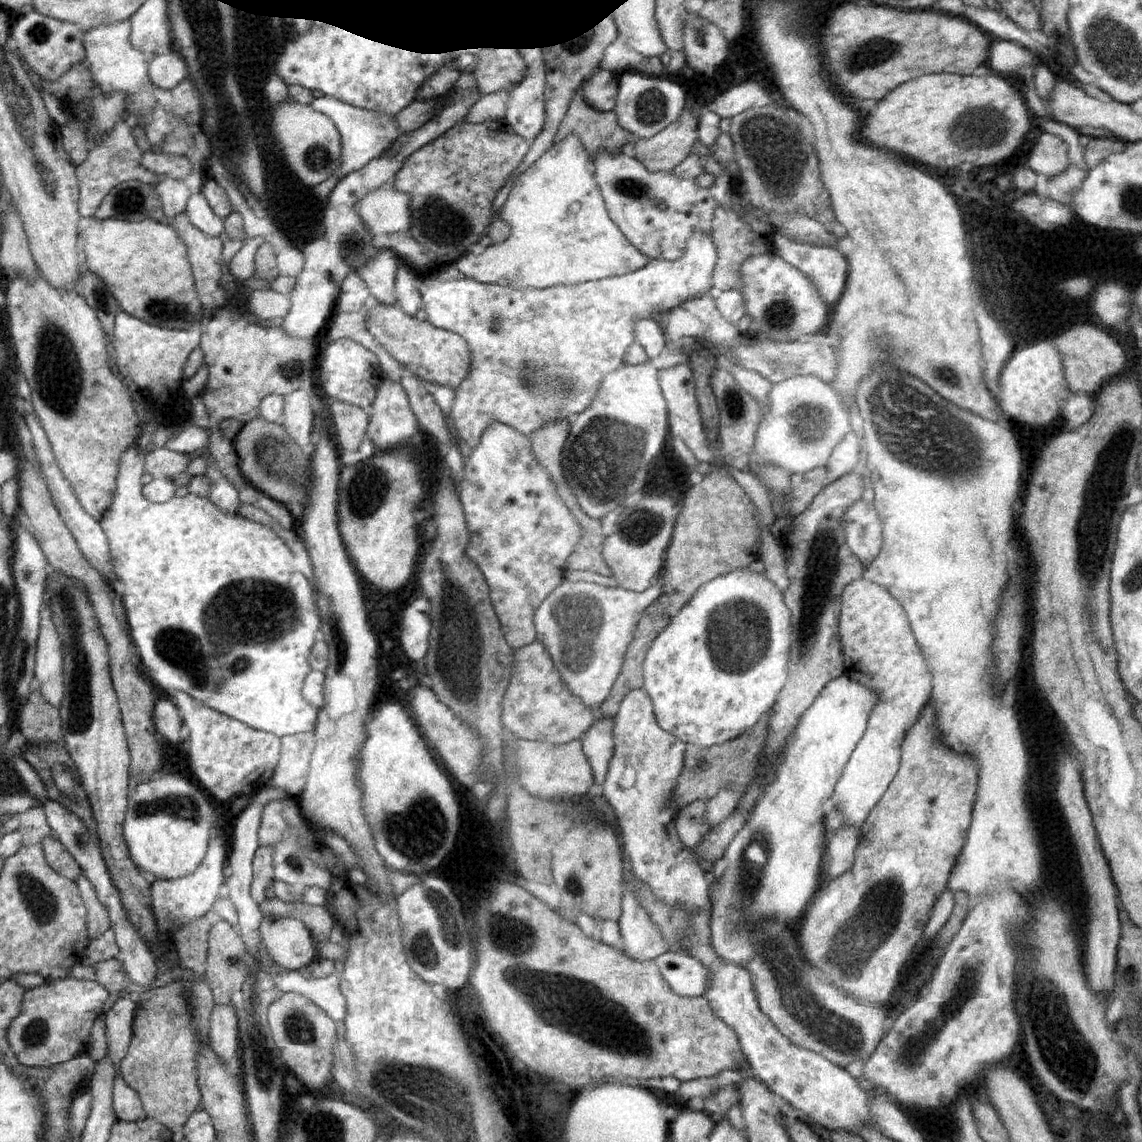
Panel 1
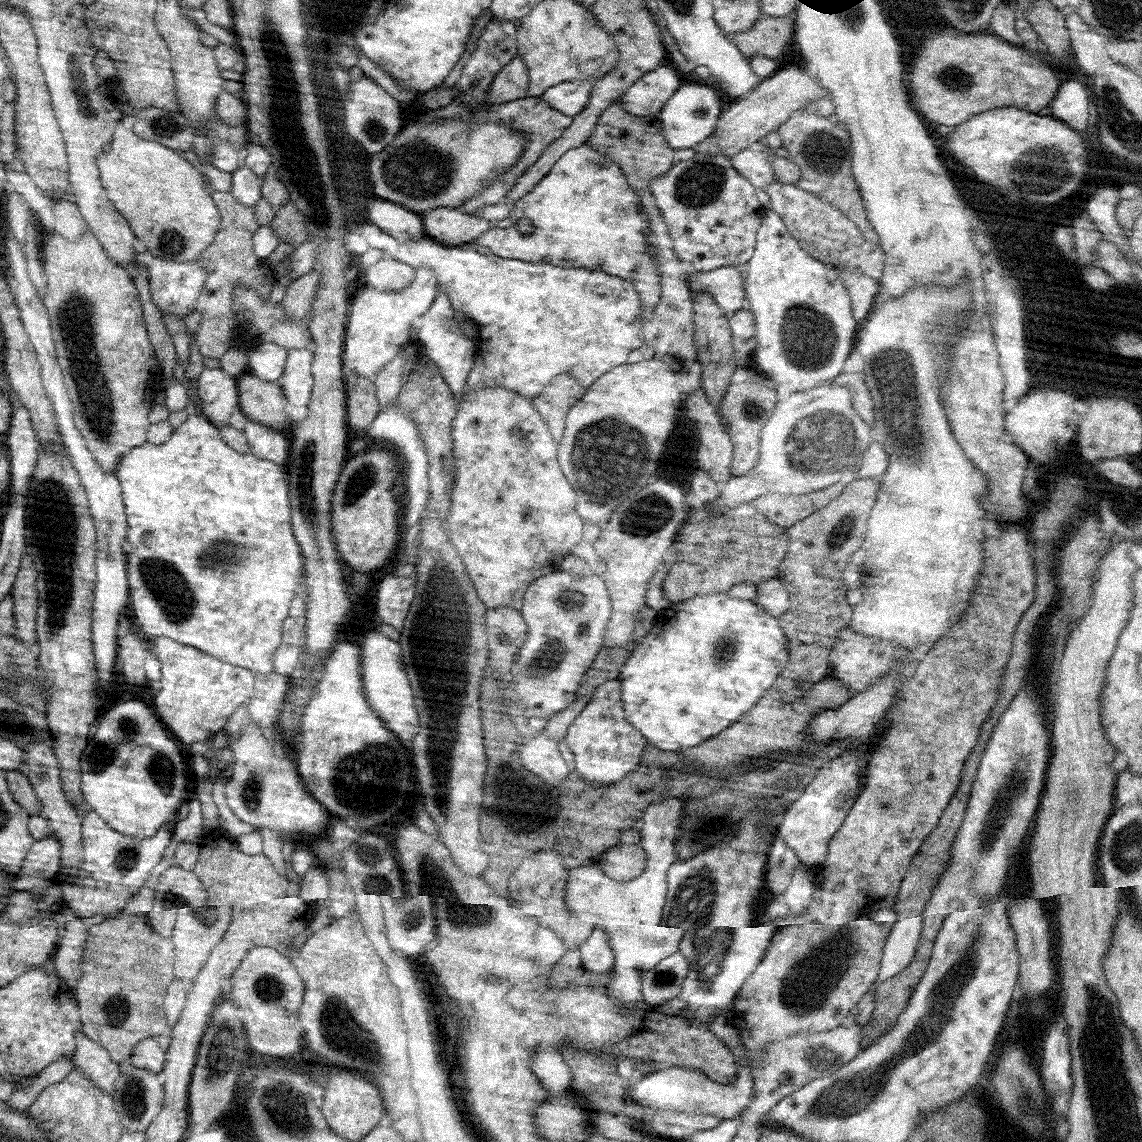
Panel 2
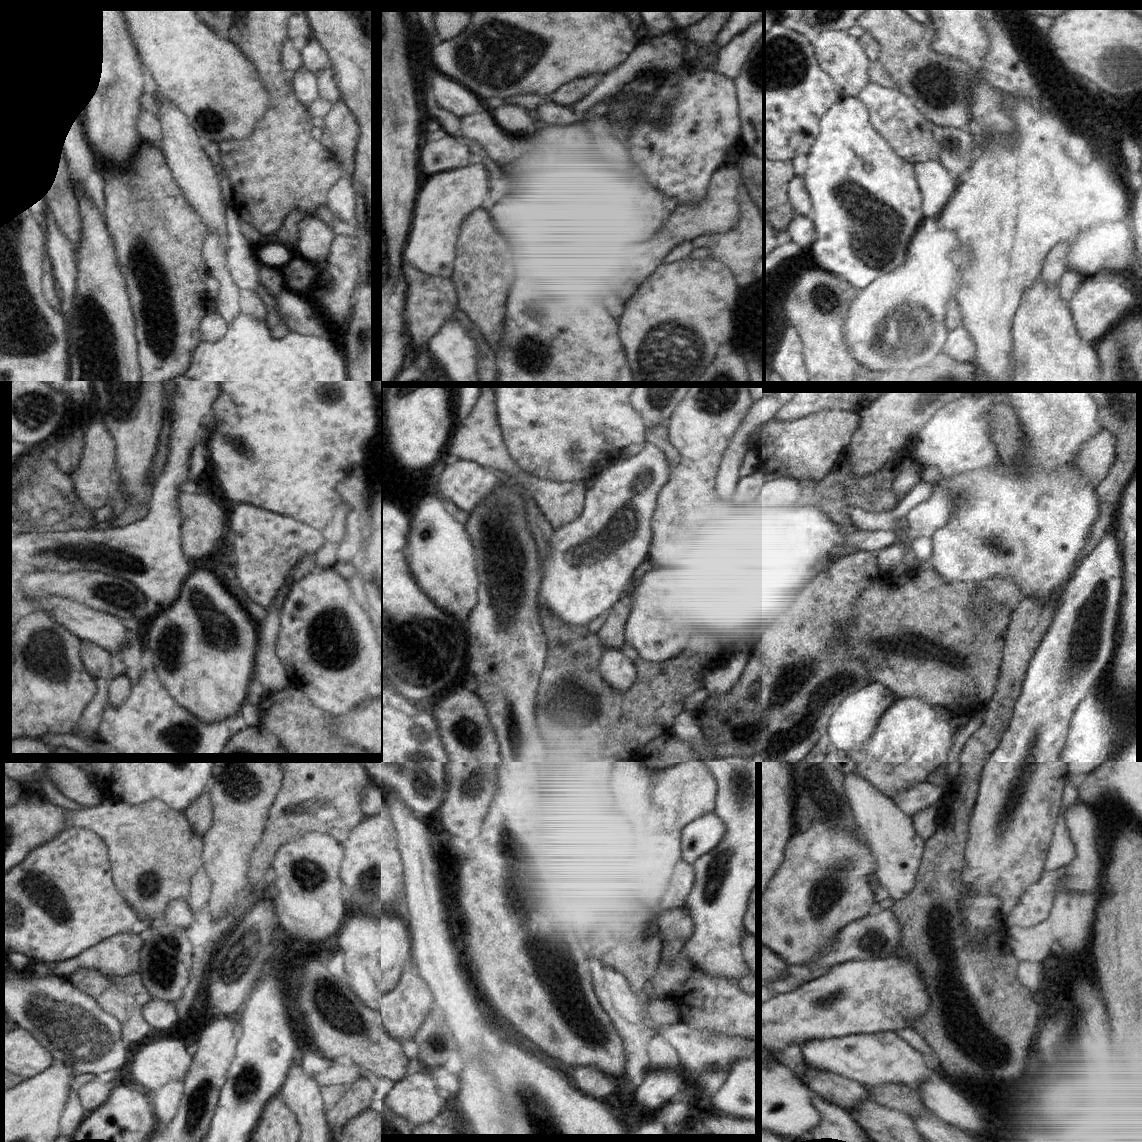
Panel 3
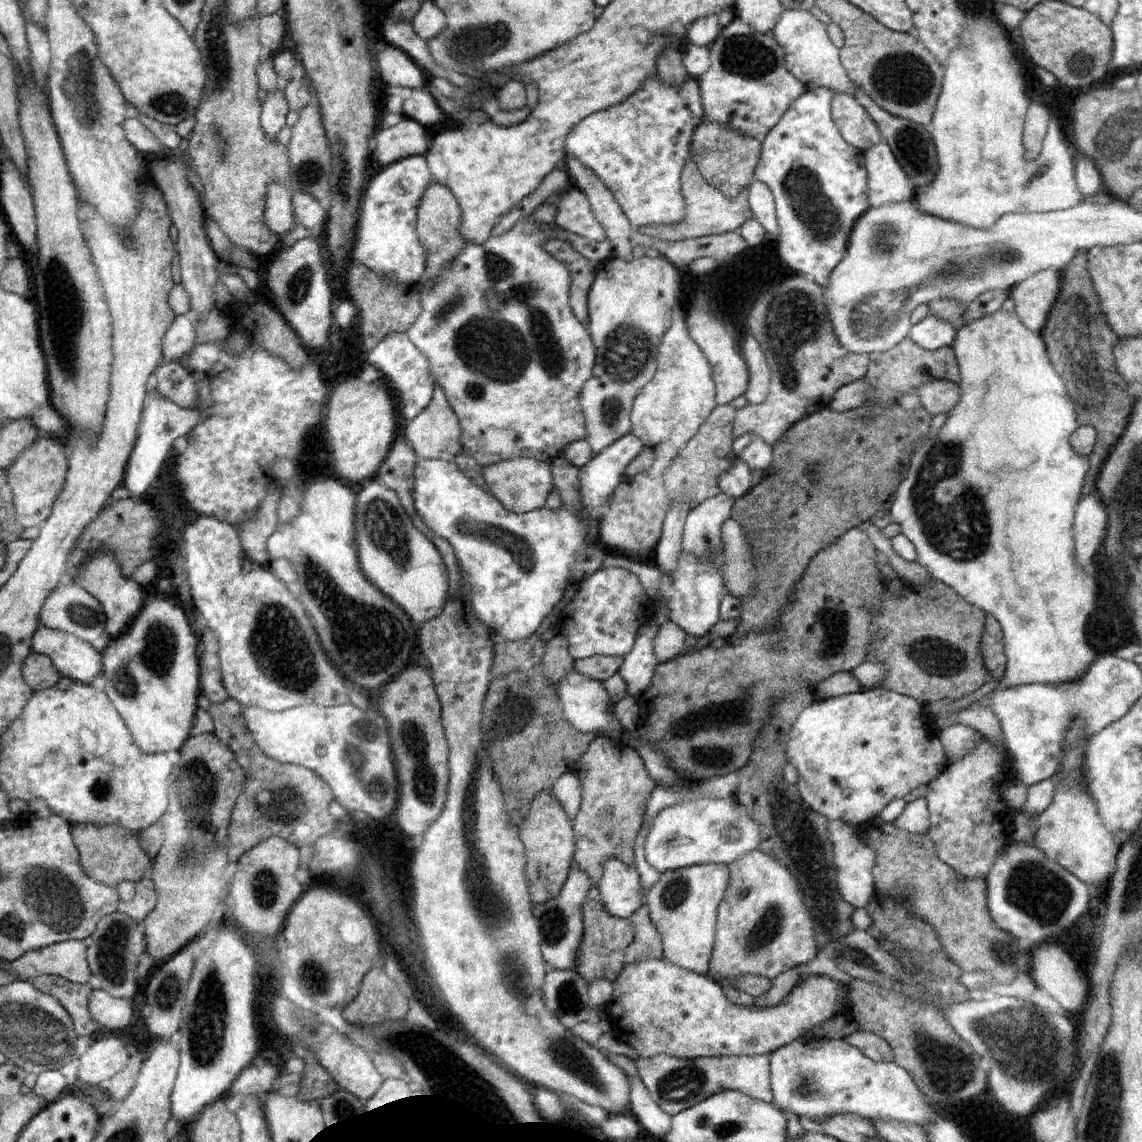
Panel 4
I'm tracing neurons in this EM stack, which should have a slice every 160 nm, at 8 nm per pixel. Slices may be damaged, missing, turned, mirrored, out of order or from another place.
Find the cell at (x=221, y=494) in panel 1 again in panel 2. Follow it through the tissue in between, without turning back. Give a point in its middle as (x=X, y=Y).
(x=218, y=391)

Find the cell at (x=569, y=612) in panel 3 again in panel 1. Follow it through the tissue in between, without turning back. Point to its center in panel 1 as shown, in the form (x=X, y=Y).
(x=586, y=629)

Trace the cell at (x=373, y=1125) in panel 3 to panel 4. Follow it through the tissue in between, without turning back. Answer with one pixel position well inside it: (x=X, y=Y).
(x=298, y=1128)

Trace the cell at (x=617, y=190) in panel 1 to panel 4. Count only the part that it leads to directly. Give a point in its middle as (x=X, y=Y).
(x=748, y=87)

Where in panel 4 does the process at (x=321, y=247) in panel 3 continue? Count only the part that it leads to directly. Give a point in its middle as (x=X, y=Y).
(x=280, y=217)

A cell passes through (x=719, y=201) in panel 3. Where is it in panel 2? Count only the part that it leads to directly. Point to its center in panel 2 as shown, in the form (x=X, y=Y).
(x=556, y=399)

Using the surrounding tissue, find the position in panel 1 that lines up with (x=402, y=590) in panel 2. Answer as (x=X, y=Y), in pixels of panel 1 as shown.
(x=413, y=623)

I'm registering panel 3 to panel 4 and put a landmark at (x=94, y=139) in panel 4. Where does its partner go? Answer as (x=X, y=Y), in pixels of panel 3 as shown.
(x=120, y=149)

